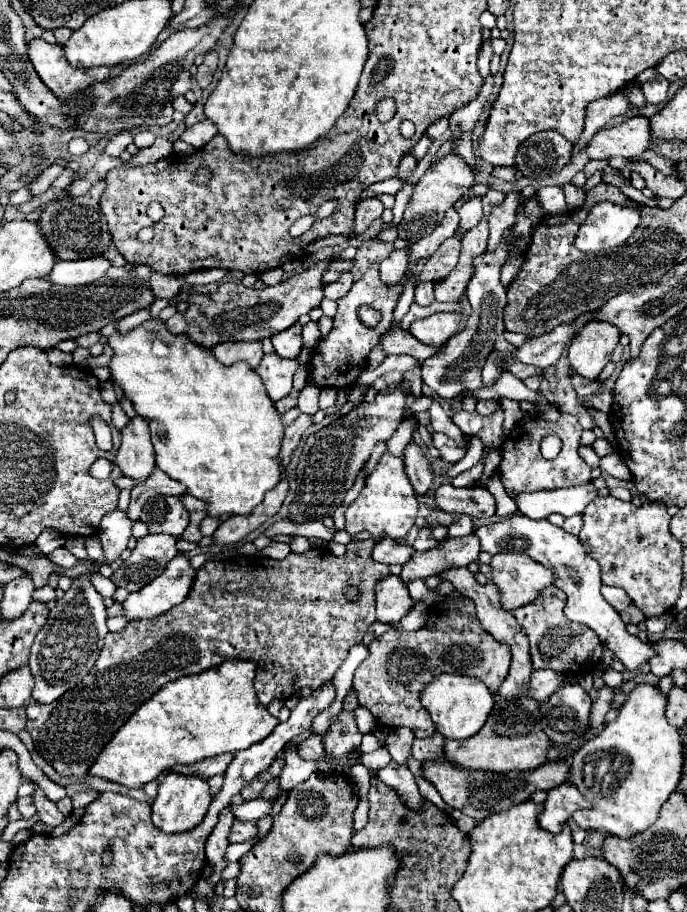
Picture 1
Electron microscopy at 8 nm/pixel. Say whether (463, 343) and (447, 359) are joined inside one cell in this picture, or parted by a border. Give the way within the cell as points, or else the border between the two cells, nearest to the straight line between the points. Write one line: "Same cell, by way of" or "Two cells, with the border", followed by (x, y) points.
Same cell, by way of (456, 352)

